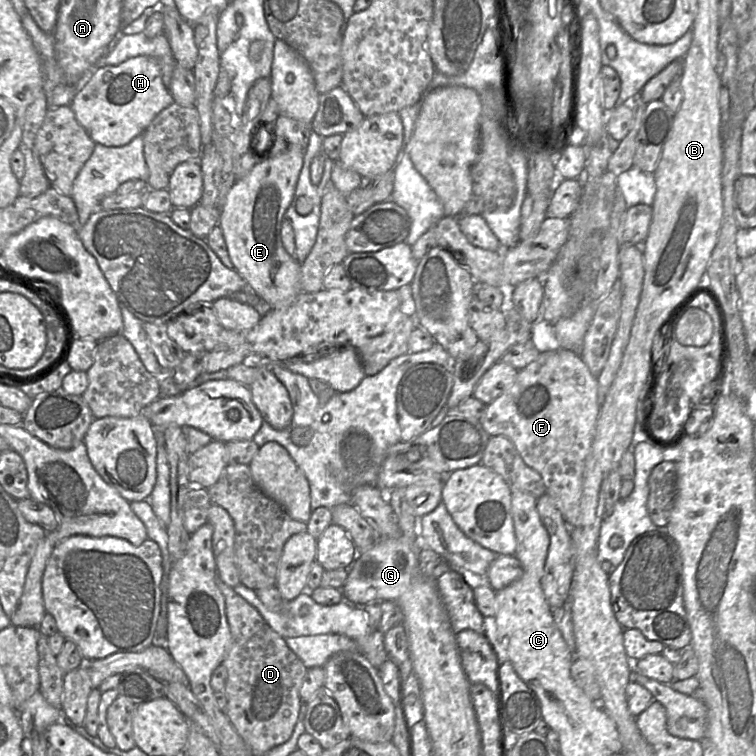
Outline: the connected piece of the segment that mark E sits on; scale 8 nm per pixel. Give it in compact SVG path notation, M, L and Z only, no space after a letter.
M289 144L283 154L265 156L246 176L236 180L220 211L218 224L235 271L246 281L247 287L272 308L288 307L301 293L301 263L285 250L281 226L294 197L304 153L296 144Z

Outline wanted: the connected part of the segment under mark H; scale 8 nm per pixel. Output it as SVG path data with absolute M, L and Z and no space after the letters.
M137 56L119 65L102 66L96 69L90 80L75 93L70 107L77 121L96 144L120 147L143 134L154 117L173 102L171 92L162 81L160 62L151 56Z

